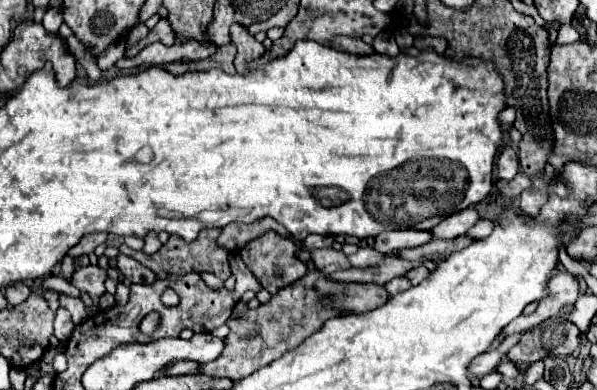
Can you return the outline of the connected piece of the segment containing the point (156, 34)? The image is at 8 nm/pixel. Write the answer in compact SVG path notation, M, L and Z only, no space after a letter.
M160 19L158 25L148 33L148 37L146 37L144 41L140 41L138 45L134 45L134 47L128 51L128 55L134 57L142 47L146 47L146 45L150 45L150 43L156 43L156 41L160 41L160 43L164 43L164 45L174 45L174 39L176 39L176 35L174 35L170 23L168 23L166 19Z

